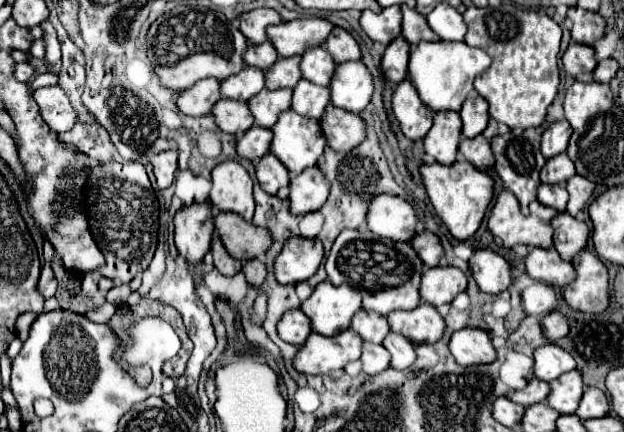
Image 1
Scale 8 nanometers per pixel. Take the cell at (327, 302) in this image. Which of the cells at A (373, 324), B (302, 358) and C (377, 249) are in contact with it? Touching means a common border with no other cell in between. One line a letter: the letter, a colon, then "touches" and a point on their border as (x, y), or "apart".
A: touches (353, 315)
B: touches (329, 336)
C: touches (351, 287)

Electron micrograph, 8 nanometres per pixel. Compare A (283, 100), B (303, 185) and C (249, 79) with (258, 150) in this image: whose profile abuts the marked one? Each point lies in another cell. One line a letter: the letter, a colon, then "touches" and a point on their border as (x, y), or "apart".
A: touches (261, 126)
B: apart
C: apart

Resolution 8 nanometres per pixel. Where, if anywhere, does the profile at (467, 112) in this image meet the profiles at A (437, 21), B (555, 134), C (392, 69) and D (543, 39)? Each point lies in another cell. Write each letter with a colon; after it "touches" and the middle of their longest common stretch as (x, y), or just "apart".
A: apart
B: apart
C: apart
D: touches (484, 100)

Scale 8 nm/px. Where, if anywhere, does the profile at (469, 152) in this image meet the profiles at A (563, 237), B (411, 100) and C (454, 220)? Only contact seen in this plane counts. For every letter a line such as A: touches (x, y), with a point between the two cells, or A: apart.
A: apart
B: apart
C: touches (471, 164)

